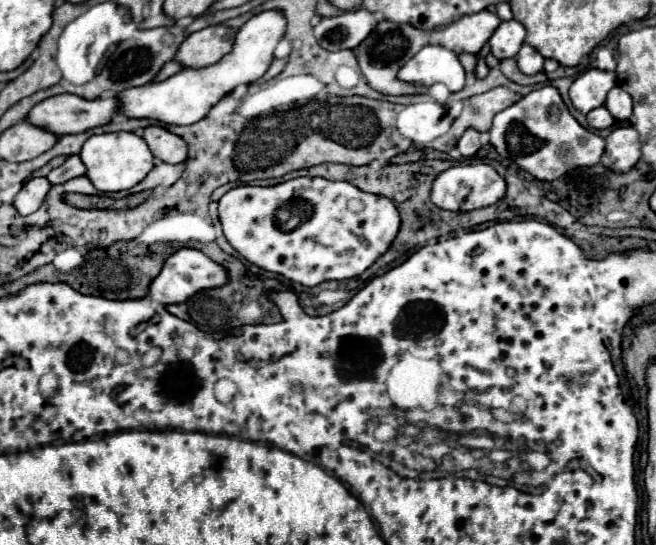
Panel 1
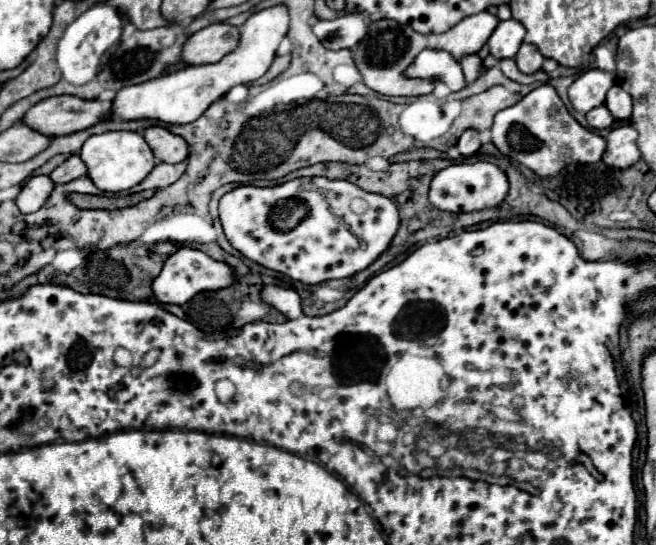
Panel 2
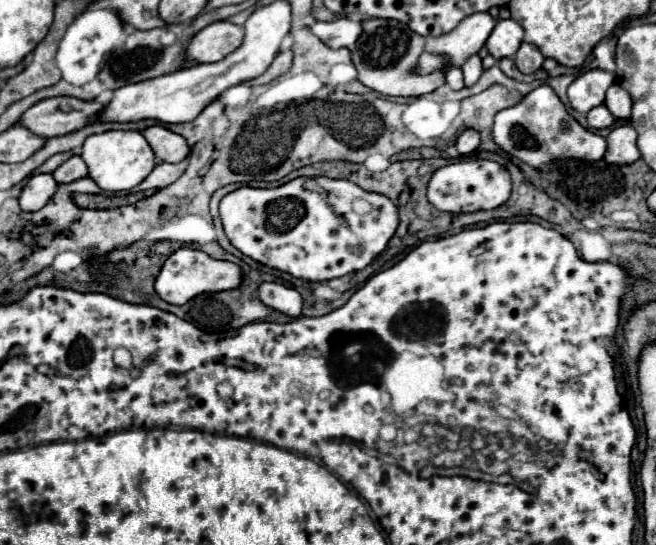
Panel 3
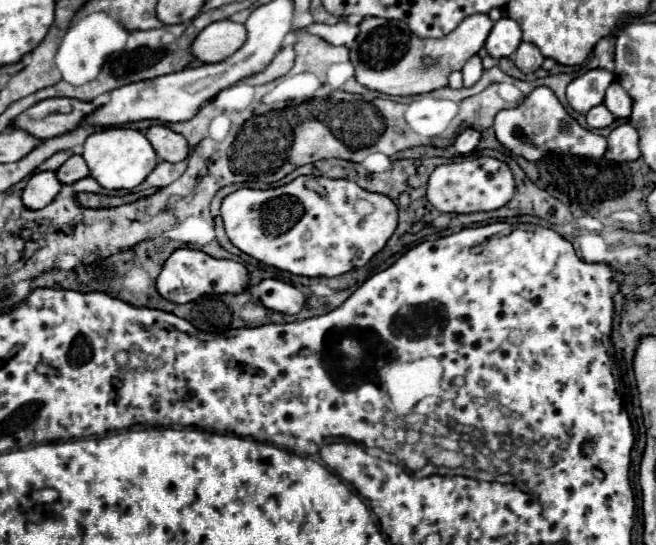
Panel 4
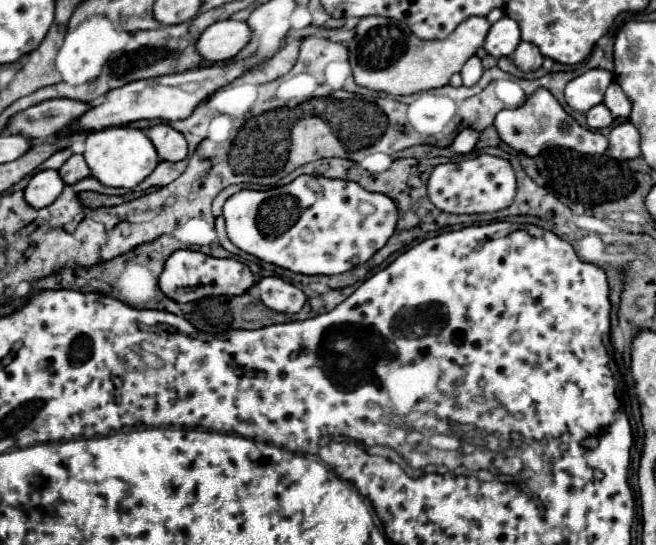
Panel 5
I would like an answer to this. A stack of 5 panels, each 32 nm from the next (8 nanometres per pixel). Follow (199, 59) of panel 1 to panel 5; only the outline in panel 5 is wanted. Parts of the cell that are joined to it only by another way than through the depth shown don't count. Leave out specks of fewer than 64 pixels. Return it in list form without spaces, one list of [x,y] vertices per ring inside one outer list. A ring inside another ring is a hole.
[[[236,20],[214,22],[200,34],[196,50],[206,62],[212,64],[224,62],[236,56],[248,44],[248,34],[250,30],[246,22],[236,22]]]

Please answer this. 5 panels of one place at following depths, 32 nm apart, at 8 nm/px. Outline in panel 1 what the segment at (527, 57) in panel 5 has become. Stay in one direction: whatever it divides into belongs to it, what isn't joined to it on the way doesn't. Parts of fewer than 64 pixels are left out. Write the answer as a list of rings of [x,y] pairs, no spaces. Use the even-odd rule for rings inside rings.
[[[528,44],[522,46],[522,50],[518,52],[518,60],[516,62],[518,62],[518,68],[528,76],[534,76],[534,74],[544,70],[544,58]]]

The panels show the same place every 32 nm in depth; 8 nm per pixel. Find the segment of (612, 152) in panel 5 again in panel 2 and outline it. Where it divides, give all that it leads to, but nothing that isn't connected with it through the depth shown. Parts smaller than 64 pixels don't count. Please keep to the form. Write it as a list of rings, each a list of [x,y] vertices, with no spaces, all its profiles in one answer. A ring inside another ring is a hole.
[[[620,126],[614,128],[606,142],[606,152],[602,156],[602,162],[608,168],[630,168],[640,160],[640,150],[638,150],[638,132],[632,126]]]

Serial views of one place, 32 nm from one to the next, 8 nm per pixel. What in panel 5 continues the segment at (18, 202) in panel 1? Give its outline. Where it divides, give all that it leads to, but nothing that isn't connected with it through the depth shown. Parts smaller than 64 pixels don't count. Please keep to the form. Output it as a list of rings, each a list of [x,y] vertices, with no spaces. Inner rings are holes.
[[[44,170],[44,172],[38,172],[30,178],[30,182],[24,190],[24,200],[32,208],[44,208],[60,196],[62,188],[64,188],[64,182],[58,176],[58,172]]]

